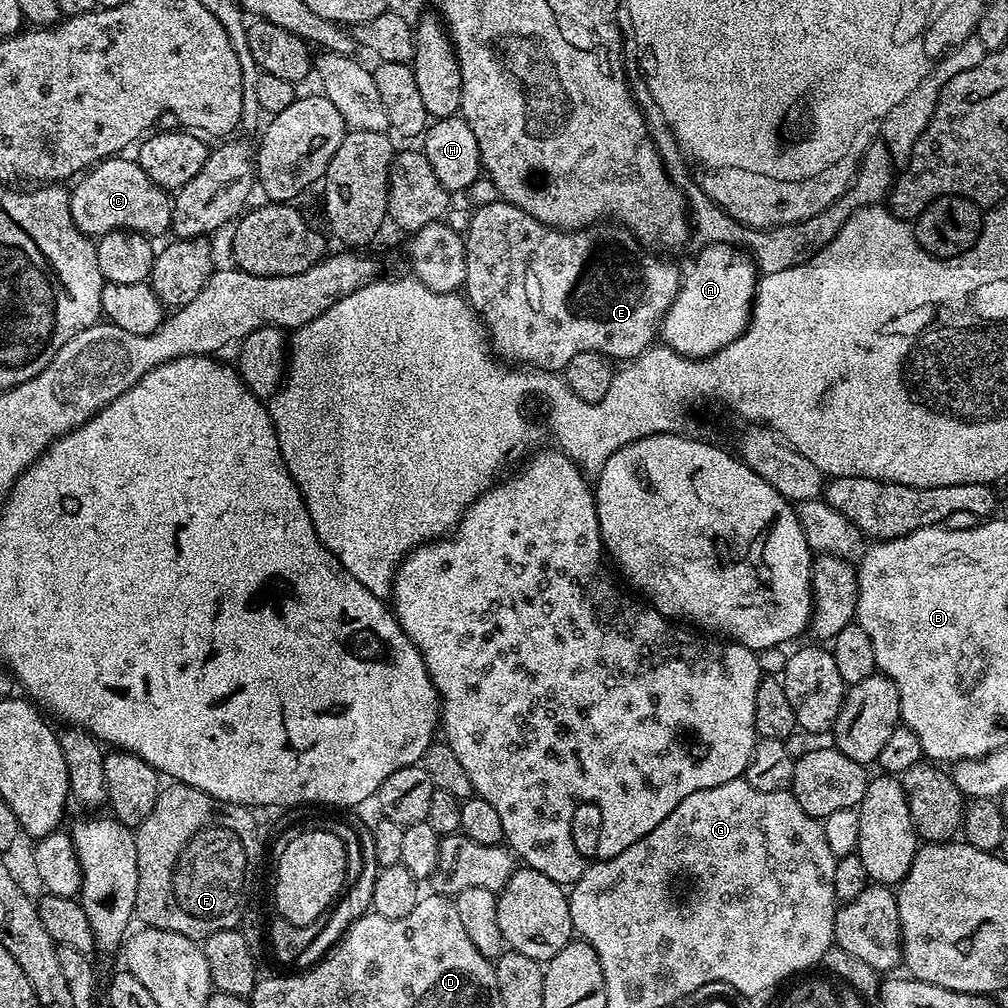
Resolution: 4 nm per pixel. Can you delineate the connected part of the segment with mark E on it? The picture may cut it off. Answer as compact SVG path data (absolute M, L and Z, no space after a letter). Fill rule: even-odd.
M493 198L489 204L484 204L468 220L468 229L463 229L464 249L466 250L466 278L462 289L472 311L479 317L479 321L484 325L484 330L488 334L493 353L501 361L511 362L516 366L531 366L540 369L541 372L563 373L564 367L570 362L570 358L575 358L577 354L587 352L597 352L607 356L613 362L632 362L640 357L649 348L653 347L660 331L660 323L664 320L666 310L674 302L674 298L680 289L682 279L681 269L676 269L668 260L663 260L663 255L649 250L641 244L627 228L615 222L601 222L599 224L589 224L587 228L577 228L575 230L561 230L552 228L549 224L538 222L526 210L514 206L510 202Z

